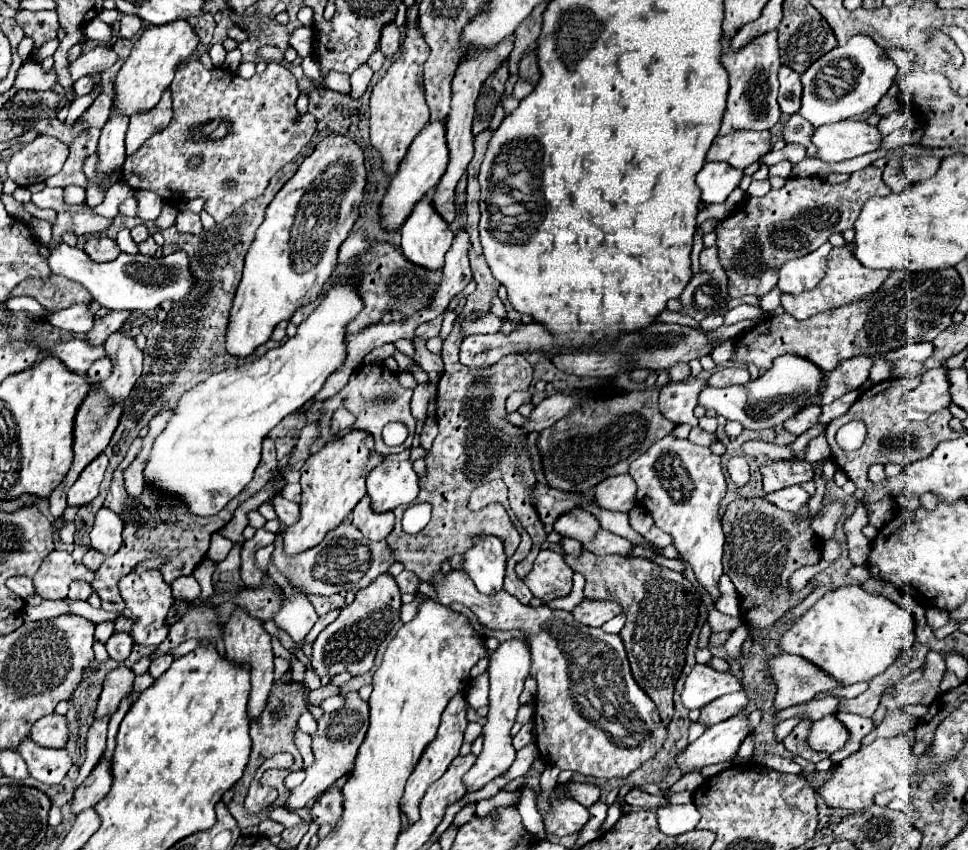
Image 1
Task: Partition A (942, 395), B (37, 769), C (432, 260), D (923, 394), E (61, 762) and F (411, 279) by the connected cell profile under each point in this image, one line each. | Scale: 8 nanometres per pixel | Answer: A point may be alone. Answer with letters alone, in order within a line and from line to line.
A D
B E
C
F

